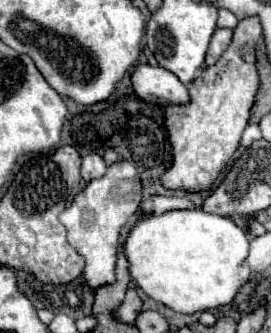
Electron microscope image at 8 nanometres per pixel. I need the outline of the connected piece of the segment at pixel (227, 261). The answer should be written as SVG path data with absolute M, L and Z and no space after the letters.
M203 209L167 211L163 215L145 215L129 231L125 239L125 255L129 259L129 273L133 283L157 303L171 307L177 313L199 313L229 305L243 285L251 279L251 267L245 265L249 255L251 235L239 227L231 217L205 213Z

